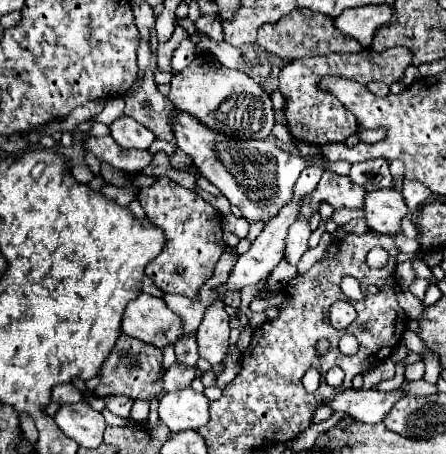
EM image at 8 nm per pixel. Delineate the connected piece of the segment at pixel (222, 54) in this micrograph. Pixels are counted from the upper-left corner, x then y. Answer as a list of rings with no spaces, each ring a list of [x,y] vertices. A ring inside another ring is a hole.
[[[201,35],[201,39],[195,45],[199,51],[211,51],[221,65],[225,65],[229,69],[243,71],[259,85],[263,85],[271,77],[271,57],[259,45],[233,47],[225,41],[215,43],[207,35]]]

